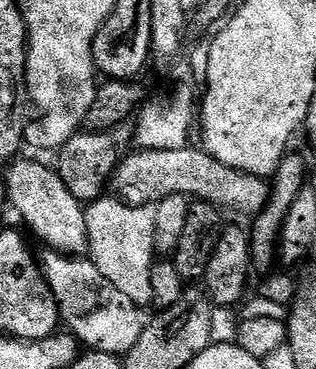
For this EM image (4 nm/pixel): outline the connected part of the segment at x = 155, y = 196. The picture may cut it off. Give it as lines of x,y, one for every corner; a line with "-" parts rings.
186,146
179,150
133,150
129,157
122,159
113,173
111,188
120,199
127,204
148,204
167,198
168,196
187,196
197,202
215,204
218,209
230,208
233,212
242,212
248,218
256,217
257,213
265,208
269,201
271,184
268,179
260,176
252,176
246,172
239,172
229,166
223,166
223,162
216,160
214,156
202,150
200,147

